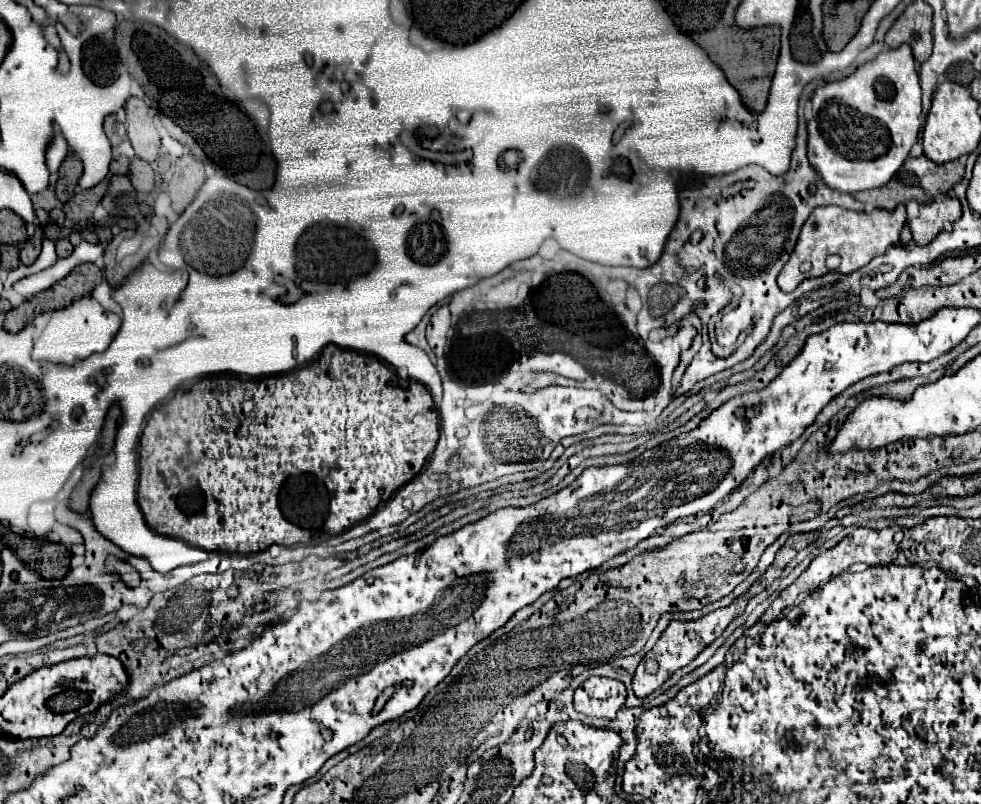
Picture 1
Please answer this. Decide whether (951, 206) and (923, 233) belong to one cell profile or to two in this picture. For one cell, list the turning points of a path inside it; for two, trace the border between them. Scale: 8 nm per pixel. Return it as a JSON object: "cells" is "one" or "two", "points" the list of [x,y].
{"cells":"one","points":[[928,231]]}

